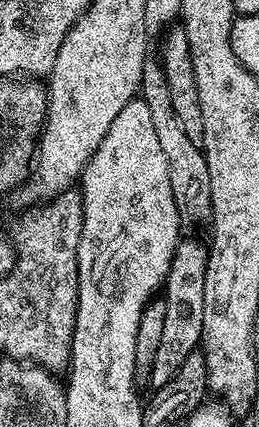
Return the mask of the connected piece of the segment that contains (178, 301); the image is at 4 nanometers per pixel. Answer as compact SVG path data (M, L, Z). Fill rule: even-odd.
M183 237L172 256L170 271L164 283L166 311L164 312L164 332L160 332L160 348L156 348L156 360L148 379L151 387L168 384L172 376L188 360L193 350L199 349L204 328L204 276L208 268L210 252L207 243L194 238Z

